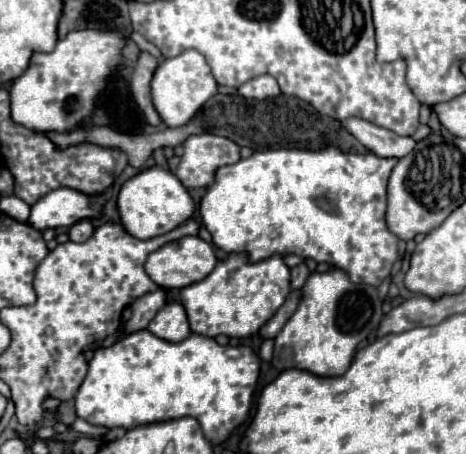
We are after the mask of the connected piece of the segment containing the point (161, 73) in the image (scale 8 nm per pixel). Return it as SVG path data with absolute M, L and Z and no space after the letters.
M184 50L174 58L162 60L154 72L150 86L156 112L166 126L184 126L202 108L202 104L216 94L218 88L214 76L210 74L206 58L202 58L202 54L198 54L196 50Z

